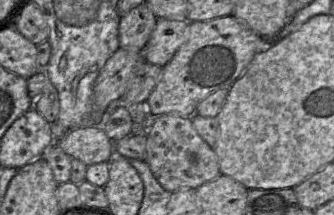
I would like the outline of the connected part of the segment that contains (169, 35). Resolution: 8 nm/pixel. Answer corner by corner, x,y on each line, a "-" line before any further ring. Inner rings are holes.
157,18
155,27
142,51
143,60
164,67
187,40
188,21

